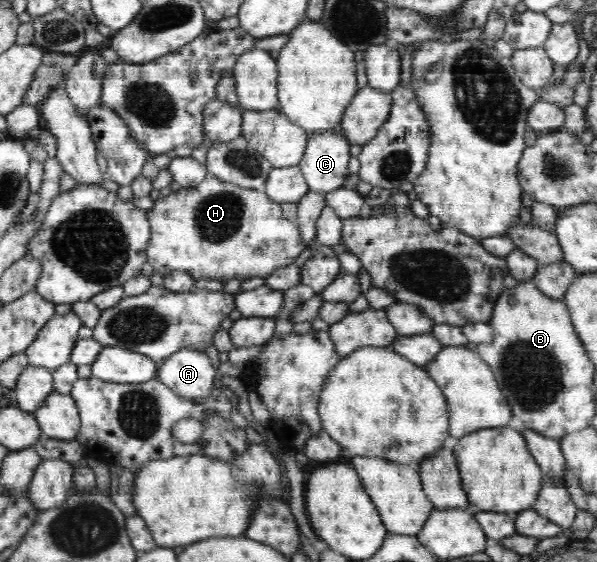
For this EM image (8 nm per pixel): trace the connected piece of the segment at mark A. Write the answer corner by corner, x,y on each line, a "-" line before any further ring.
180,350
159,364
157,379
180,397
194,401
212,395
216,372
206,352

